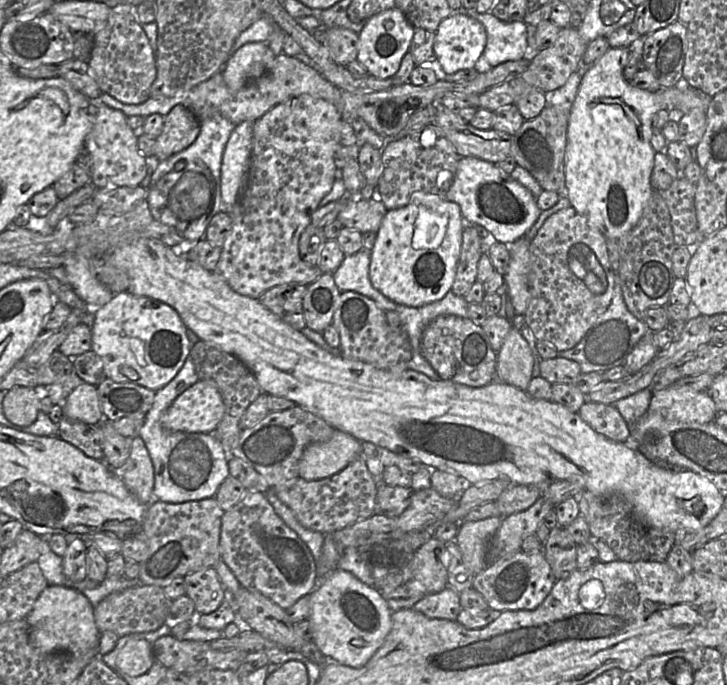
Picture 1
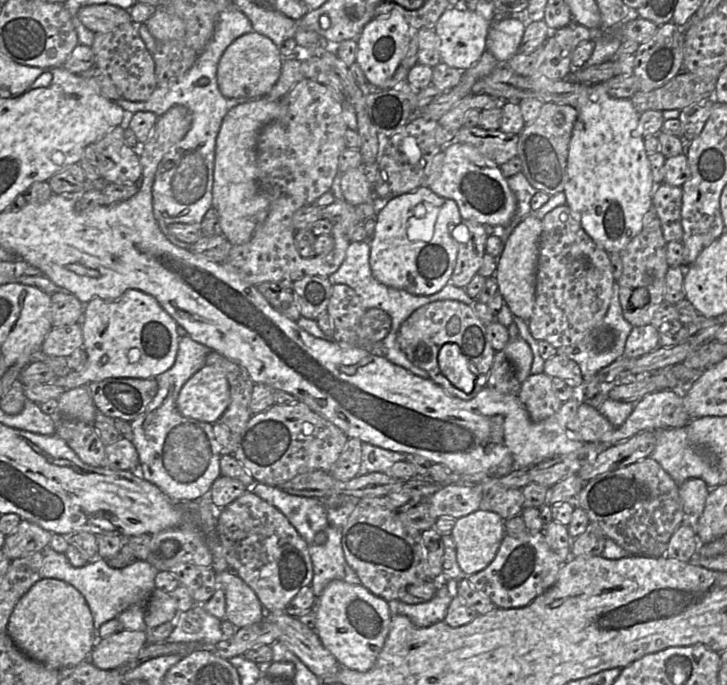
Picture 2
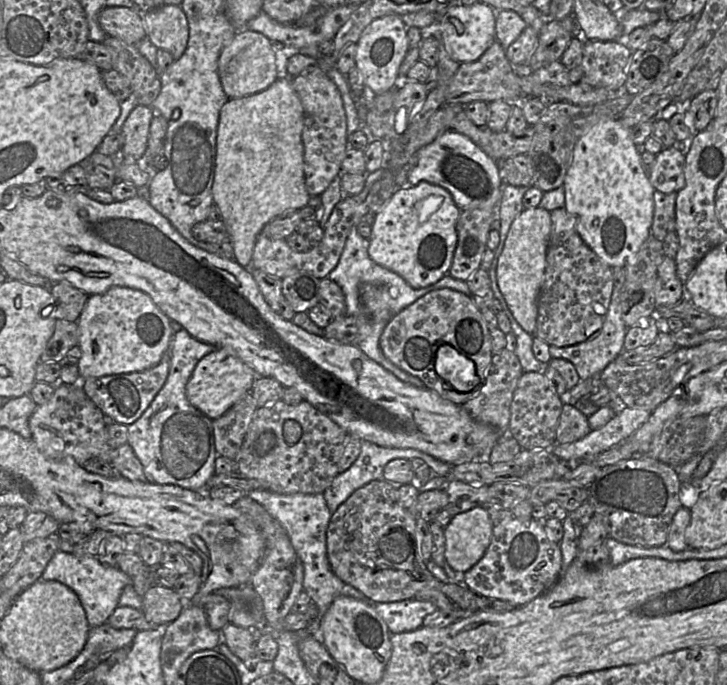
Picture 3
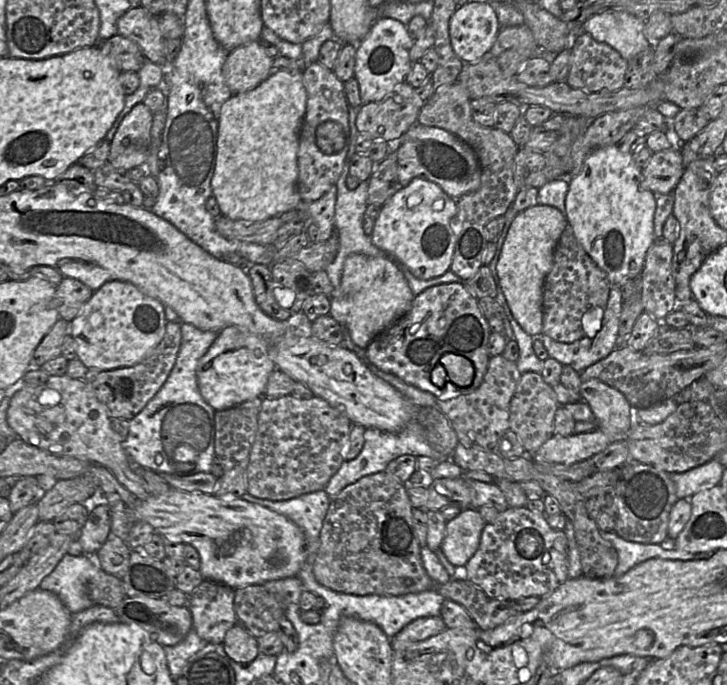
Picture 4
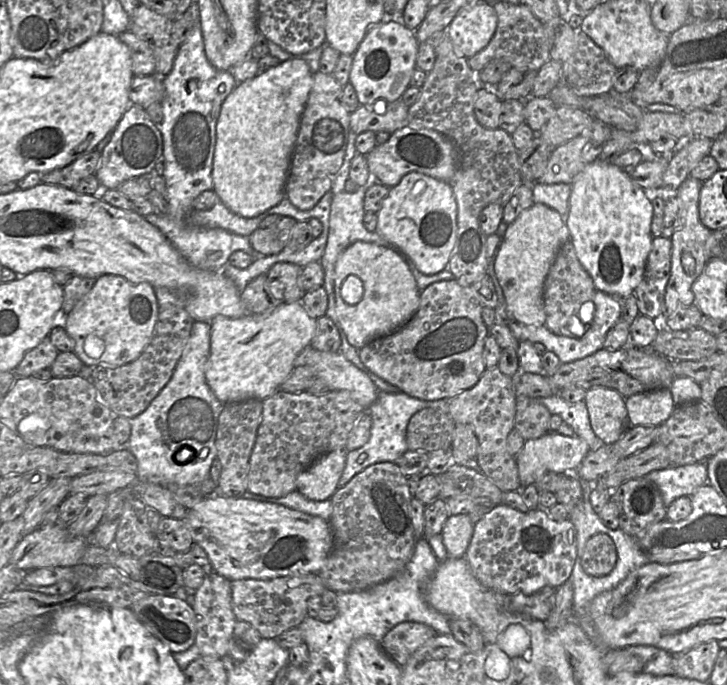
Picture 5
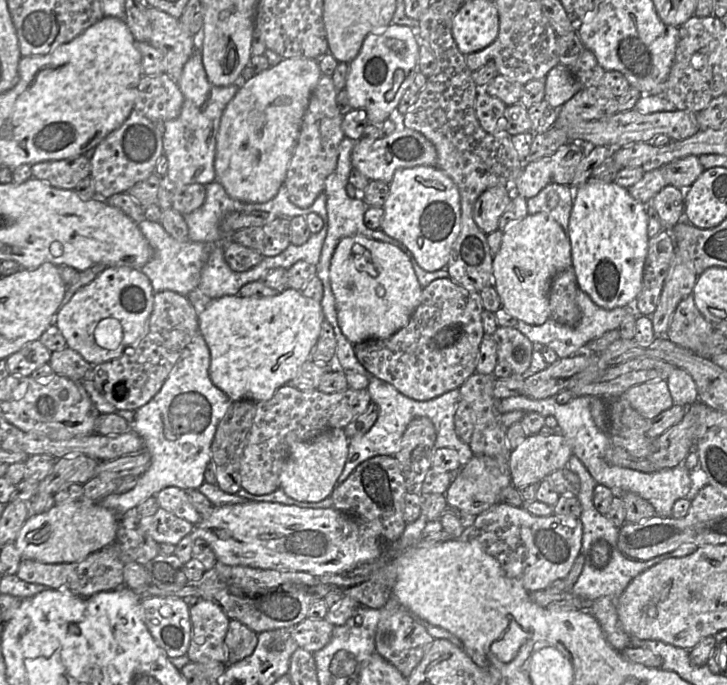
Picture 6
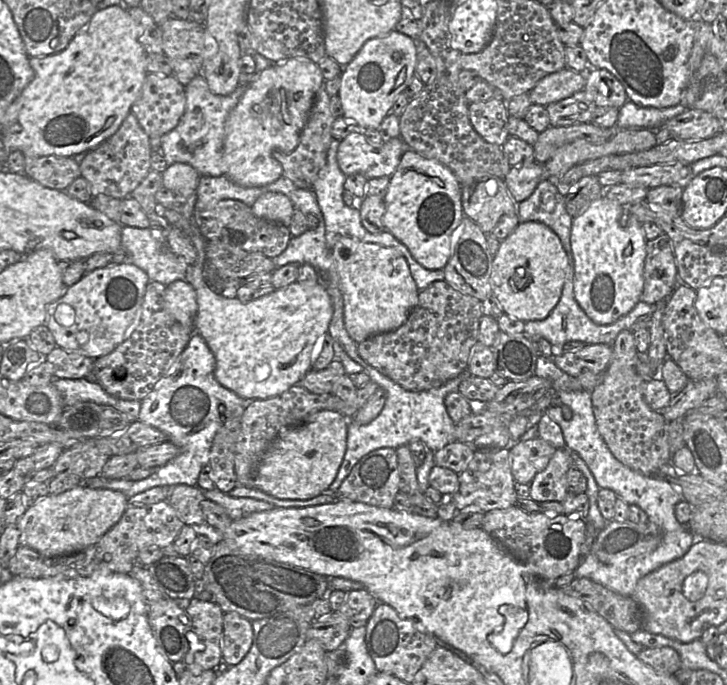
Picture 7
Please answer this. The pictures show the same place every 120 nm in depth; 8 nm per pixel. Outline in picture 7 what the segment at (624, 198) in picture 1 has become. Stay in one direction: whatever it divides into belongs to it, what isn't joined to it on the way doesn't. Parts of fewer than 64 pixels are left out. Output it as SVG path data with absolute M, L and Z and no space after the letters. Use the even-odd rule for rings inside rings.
M605 197L597 198L582 214L572 218L574 297L594 323L611 324L640 301L646 241L642 224L626 207Z

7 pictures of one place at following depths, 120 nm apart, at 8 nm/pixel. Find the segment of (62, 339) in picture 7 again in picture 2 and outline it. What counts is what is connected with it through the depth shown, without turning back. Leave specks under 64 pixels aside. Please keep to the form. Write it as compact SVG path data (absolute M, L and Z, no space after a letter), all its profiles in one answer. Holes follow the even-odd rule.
M128 289L112 300L92 299L84 306L80 325L87 362L81 370L54 379L65 390L108 378L156 378L175 362L180 339L177 323L153 296L140 290Z

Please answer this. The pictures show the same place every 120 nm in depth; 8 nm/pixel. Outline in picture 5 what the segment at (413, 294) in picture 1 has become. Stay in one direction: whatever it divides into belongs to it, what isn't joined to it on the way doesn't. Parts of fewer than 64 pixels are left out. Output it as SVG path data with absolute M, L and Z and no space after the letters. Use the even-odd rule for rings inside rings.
M419 172L404 175L396 186L389 188L377 213L375 232L403 250L425 275L447 269L456 231L457 203L449 182Z

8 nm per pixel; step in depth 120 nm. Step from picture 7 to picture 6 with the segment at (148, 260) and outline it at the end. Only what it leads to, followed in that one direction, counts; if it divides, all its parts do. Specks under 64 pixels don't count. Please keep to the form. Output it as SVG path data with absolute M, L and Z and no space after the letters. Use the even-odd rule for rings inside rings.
M142 220L140 223L137 223L138 228L140 229L141 233L144 235L144 237L146 238L146 240L148 241L149 245L151 246L152 250L153 250L153 255L152 258L140 269L140 271L145 274L152 286L153 292L154 293L158 293L158 292L162 292L162 291L173 291L175 293L178 293L182 296L186 296L192 292L193 290L195 290L196 288L198 288L199 283L200 283L200 277L201 277L201 272L202 269L204 267L204 265L206 264L210 253L211 253L211 245L222 245L222 244L210 244L210 243L202 243L202 242L192 242L192 241L187 241L187 242L179 242L176 239L174 239L172 236L170 236L162 227L162 225L160 223L157 222L151 222L148 220Z

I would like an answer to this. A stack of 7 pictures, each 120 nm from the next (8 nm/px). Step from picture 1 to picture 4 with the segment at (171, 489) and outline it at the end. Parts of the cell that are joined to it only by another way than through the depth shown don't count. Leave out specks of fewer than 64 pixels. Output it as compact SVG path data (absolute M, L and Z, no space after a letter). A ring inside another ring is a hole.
M181 324L181 345L176 362L167 380L147 403L147 405L129 421L129 432L122 443L132 462L155 473L173 476L191 476L197 473L209 473L215 457L215 412L202 398L197 382L197 366L200 359L216 340L218 333L202 331L191 324Z

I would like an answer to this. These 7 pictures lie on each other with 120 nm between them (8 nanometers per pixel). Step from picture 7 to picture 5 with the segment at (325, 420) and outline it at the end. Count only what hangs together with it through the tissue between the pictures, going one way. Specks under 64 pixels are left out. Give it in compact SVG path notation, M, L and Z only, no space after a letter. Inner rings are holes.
M342 448L321 456L297 476L296 490L312 501L329 500L338 489L346 455L346 449Z

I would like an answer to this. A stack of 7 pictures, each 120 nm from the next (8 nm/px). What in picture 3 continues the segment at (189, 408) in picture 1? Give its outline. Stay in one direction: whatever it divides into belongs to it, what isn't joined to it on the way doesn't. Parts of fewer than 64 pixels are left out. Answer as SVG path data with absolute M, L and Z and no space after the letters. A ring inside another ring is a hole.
M217 348L196 365L186 385L186 397L192 406L211 420L216 420L252 390L255 379L253 370L236 355L227 349Z

